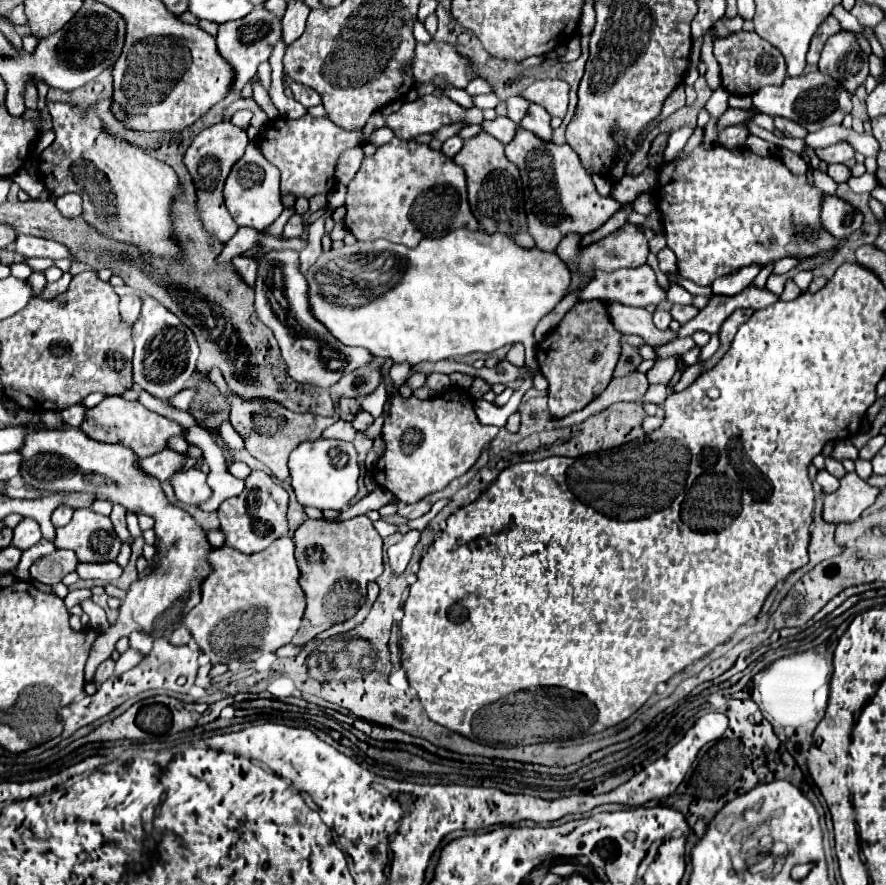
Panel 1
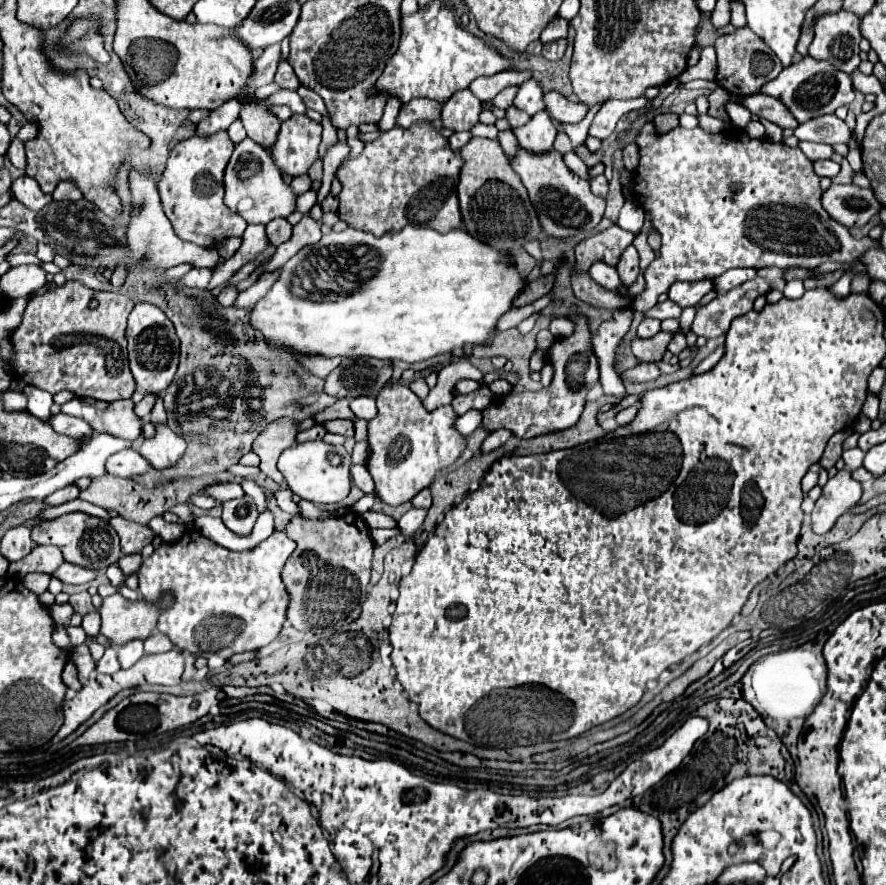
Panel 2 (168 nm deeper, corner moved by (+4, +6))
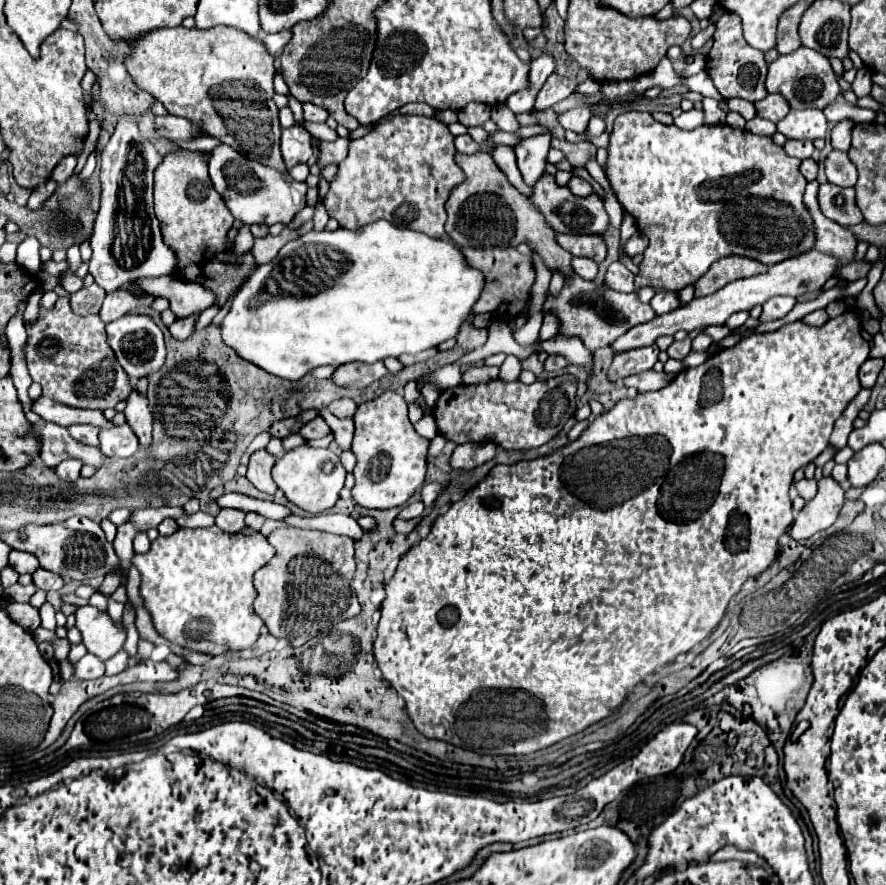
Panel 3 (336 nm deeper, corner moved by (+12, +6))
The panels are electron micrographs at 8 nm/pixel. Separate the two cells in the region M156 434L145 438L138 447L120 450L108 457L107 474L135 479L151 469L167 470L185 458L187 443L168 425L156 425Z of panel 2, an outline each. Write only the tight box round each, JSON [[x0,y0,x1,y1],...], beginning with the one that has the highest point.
[[138,425,187,469],[106,446,153,479]]

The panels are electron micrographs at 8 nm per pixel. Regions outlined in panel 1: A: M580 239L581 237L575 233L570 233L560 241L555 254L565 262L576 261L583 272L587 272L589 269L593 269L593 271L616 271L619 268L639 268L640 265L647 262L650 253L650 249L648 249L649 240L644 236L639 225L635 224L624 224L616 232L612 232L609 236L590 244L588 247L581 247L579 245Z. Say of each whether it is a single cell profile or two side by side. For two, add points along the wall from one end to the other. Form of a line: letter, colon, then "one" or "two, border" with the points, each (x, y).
A: one

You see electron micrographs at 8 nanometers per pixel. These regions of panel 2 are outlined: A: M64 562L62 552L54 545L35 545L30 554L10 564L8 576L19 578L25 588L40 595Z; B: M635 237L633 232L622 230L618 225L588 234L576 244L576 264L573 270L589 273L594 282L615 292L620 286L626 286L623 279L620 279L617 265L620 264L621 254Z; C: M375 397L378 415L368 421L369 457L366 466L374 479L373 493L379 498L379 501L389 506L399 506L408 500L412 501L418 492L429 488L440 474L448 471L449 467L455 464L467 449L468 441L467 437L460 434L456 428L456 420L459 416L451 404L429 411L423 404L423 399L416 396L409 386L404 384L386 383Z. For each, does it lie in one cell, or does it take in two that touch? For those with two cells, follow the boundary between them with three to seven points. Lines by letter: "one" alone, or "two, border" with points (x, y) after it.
A: two, border (53, 575), (44, 572), (31, 572), (21, 579)
B: two, border (616, 267), (599, 260), (588, 269), (589, 272)
C: one

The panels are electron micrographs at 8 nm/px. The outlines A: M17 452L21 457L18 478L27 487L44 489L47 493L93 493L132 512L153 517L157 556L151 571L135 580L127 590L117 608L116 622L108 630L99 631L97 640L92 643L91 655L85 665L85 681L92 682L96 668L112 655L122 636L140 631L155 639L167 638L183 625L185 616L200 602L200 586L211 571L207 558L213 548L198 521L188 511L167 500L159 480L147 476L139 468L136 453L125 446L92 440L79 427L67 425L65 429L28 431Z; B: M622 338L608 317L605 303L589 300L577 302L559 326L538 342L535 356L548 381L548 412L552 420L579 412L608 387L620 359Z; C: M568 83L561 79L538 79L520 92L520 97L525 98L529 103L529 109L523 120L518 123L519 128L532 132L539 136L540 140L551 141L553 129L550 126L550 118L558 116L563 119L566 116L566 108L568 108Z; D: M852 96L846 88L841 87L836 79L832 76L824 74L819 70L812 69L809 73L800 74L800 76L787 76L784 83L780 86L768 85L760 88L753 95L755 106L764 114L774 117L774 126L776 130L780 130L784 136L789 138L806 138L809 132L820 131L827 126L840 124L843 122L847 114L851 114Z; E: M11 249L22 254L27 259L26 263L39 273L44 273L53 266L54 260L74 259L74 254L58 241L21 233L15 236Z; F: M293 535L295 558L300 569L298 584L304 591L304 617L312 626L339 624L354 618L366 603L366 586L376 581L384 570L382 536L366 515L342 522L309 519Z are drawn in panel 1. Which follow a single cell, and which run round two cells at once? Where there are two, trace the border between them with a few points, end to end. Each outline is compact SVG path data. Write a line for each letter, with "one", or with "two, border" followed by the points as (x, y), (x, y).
A: one
B: one
C: two, border (529, 103), (538, 103), (550, 117)
D: two, border (774, 117), (777, 115), (787, 117), (799, 123), (808, 132)
E: two, border (27, 259), (29, 257), (41, 256), (48, 257), (52, 261)
F: one

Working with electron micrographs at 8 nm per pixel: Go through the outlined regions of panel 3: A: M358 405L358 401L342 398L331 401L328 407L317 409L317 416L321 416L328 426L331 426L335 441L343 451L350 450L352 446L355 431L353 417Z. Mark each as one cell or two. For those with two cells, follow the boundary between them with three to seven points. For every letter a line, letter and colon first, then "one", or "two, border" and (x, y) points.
A: two, border (327, 407), (331, 413), (338, 417), (352, 417)

